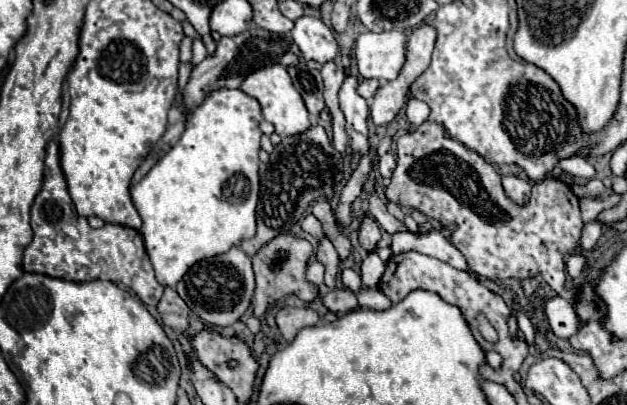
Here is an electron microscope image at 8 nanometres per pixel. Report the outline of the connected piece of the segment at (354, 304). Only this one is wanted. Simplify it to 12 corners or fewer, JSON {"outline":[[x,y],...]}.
{"outline":[[345,287],[329,291],[323,305],[341,315],[361,307]]}

